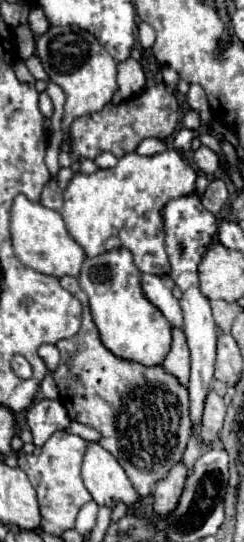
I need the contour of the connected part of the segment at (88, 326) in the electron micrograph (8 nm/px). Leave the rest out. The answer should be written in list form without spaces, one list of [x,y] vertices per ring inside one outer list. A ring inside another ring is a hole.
[[[63,276],[59,280],[59,284],[69,294],[73,294],[83,306],[83,320],[81,320],[81,328],[79,328],[77,336],[57,342],[57,348],[61,352],[61,362],[59,362],[57,370],[53,372],[53,380],[59,388],[59,398],[61,398],[71,420],[81,422],[89,428],[95,428],[101,434],[99,444],[119,460],[119,464],[125,468],[125,472],[127,472],[133,488],[137,490],[137,494],[149,496],[151,488],[157,482],[165,480],[167,474],[171,472],[171,468],[177,462],[181,462],[183,452],[187,448],[187,442],[191,436],[187,388],[181,388],[181,384],[177,384],[177,380],[173,380],[173,376],[169,376],[161,366],[145,368],[143,364],[129,364],[127,360],[117,360],[117,356],[113,356],[101,344],[101,340],[97,336],[97,328],[91,320],[87,296],[81,290],[77,278]]]

